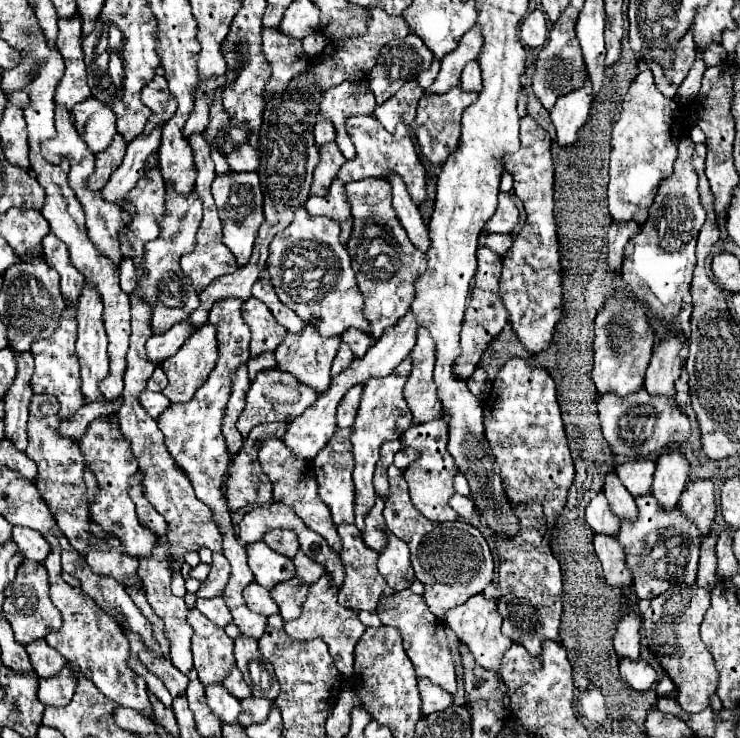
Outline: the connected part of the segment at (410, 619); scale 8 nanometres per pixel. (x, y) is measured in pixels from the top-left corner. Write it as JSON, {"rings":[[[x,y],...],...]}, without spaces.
{"rings":[[[410,589],[394,593],[390,597],[380,597],[376,613],[380,617],[380,621],[384,625],[392,625],[398,627],[402,637],[404,637],[404,649],[406,655],[410,657],[414,669],[416,669],[416,677],[426,677],[430,681],[434,681],[436,685],[440,685],[444,691],[448,693],[456,693],[456,671],[454,671],[454,661],[450,655],[450,649],[446,645],[446,635],[444,635],[444,623],[438,621],[422,595],[414,595]]]}

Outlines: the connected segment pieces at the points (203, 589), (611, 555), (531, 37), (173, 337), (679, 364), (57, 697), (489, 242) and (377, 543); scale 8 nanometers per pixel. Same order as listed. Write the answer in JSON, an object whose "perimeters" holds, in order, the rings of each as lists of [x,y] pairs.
{"perimeters":[[[[214,555],[214,561],[210,565],[210,575],[206,577],[206,581],[202,581],[202,585],[198,589],[198,597],[222,595],[224,585],[228,581],[228,575],[230,575],[230,563],[226,561],[226,557]]],[[[602,533],[594,535],[594,549],[602,563],[604,577],[610,587],[626,589],[632,583],[632,575],[626,567],[626,555],[616,537],[606,537]]],[[[532,11],[526,15],[526,19],[520,25],[520,37],[528,47],[540,49],[546,43],[546,35],[548,35],[548,25],[546,25],[546,17],[542,11]]],[[[182,321],[182,323],[174,325],[172,329],[168,329],[168,333],[164,333],[164,335],[152,335],[146,341],[146,353],[148,353],[150,361],[154,365],[158,365],[166,357],[174,355],[194,331],[196,331],[196,327],[190,321]]],[[[672,331],[666,341],[660,341],[658,347],[654,347],[644,379],[644,387],[650,395],[676,395],[674,381],[680,377],[680,371],[684,367],[682,347],[684,343]]],[[[66,667],[58,677],[52,679],[40,679],[40,689],[38,689],[38,699],[46,707],[60,707],[68,705],[74,693],[74,677],[70,673],[70,667]]],[[[488,235],[486,241],[484,241],[484,245],[502,257],[510,249],[512,237],[510,235]]],[[[376,496],[374,507],[366,515],[366,531],[364,531],[364,543],[374,549],[386,549],[386,523],[382,512],[384,510],[385,500]]]]}

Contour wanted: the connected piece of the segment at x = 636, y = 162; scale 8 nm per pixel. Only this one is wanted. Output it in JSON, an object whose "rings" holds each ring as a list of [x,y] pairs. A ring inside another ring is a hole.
{"rings":[[[644,69],[630,85],[622,103],[620,119],[612,129],[610,153],[610,183],[608,183],[608,209],[614,221],[644,223],[648,209],[656,197],[662,179],[672,175],[678,157],[678,137],[682,135],[678,103],[666,99],[654,85],[650,69]]]}

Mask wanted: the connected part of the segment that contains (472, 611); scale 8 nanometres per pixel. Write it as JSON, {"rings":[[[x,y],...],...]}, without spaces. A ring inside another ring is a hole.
{"rings":[[[482,593],[470,597],[464,605],[460,605],[448,613],[448,625],[458,635],[464,633],[464,637],[458,637],[458,639],[470,647],[478,665],[482,665],[484,669],[494,669],[496,673],[500,673],[498,671],[500,661],[502,661],[506,649],[510,649],[512,641],[510,641],[510,637],[502,635],[502,615],[498,613],[496,599],[486,599]]]}

